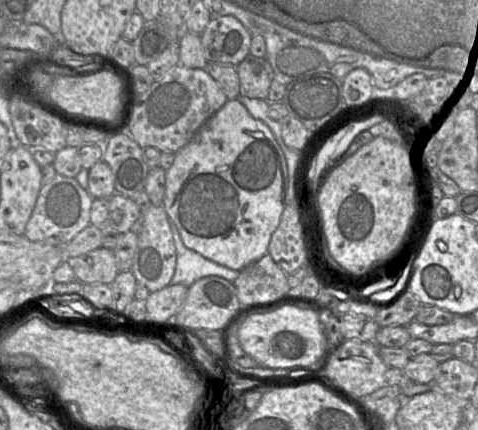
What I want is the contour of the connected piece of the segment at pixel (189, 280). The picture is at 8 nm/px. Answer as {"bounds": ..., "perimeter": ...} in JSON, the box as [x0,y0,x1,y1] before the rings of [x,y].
{"bounds":[170,220,240,287],"perimeter":[[[171,220],[170,229],[176,248],[176,267],[170,284],[190,287],[194,282],[206,276],[219,276],[230,282],[239,276],[240,271],[219,265],[187,248]]]}

